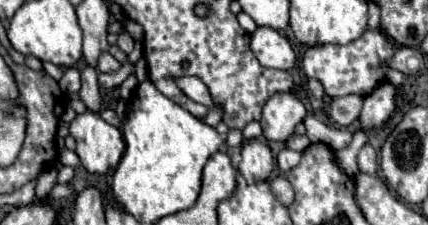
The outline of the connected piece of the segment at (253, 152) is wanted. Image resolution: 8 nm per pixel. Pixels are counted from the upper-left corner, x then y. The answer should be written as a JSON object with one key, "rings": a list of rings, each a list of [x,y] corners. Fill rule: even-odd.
{"rings":[[[247,140],[241,148],[241,162],[237,170],[249,184],[257,180],[269,180],[273,172],[273,154],[269,146],[261,140]]]}

